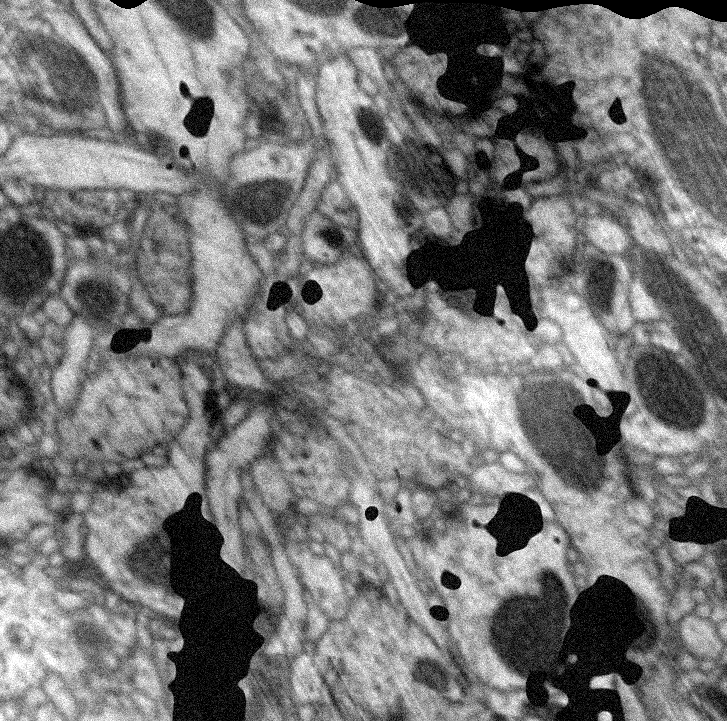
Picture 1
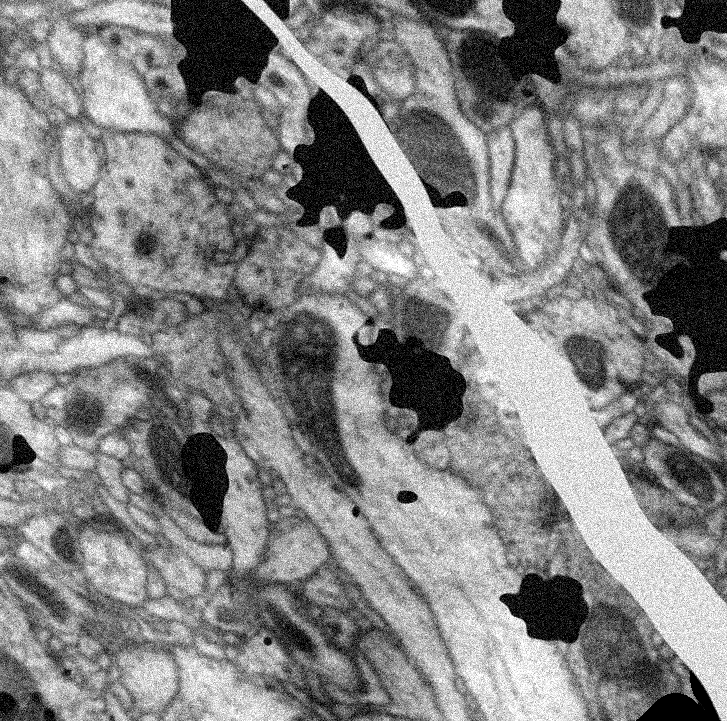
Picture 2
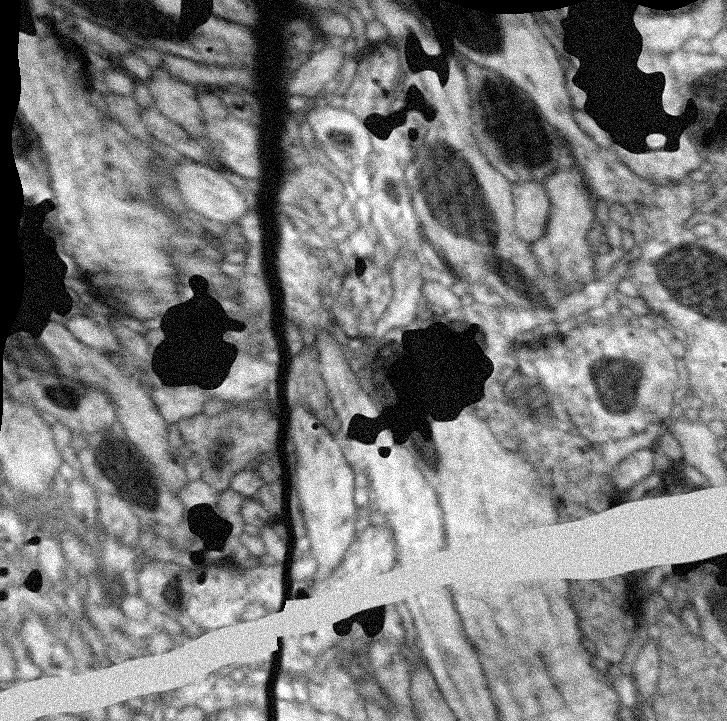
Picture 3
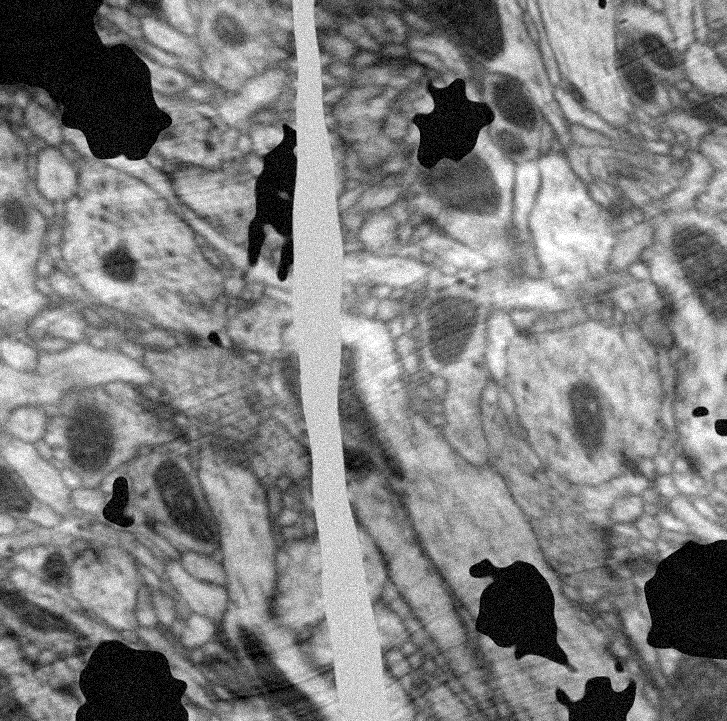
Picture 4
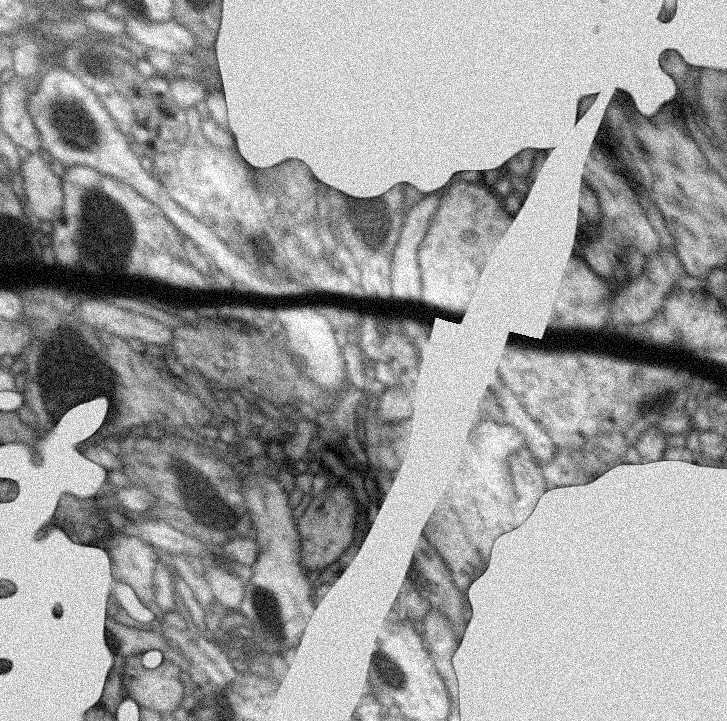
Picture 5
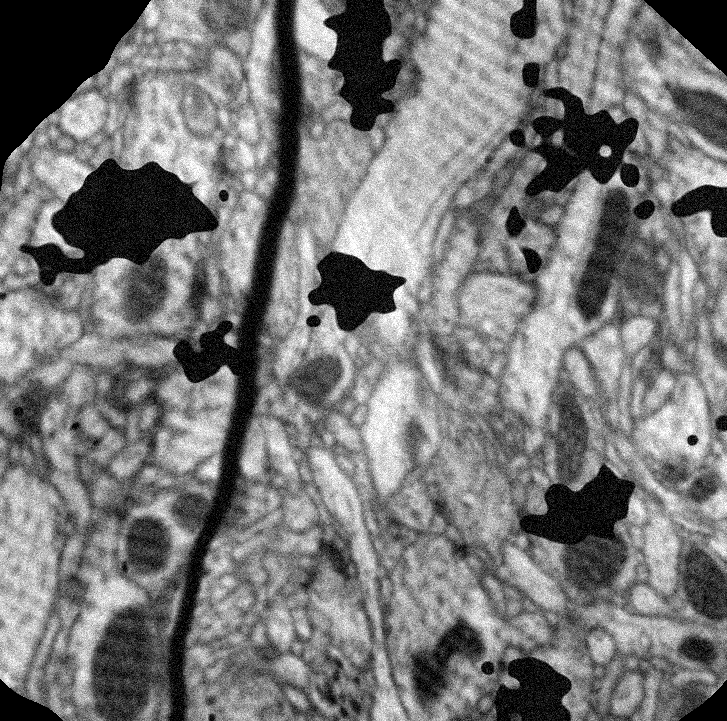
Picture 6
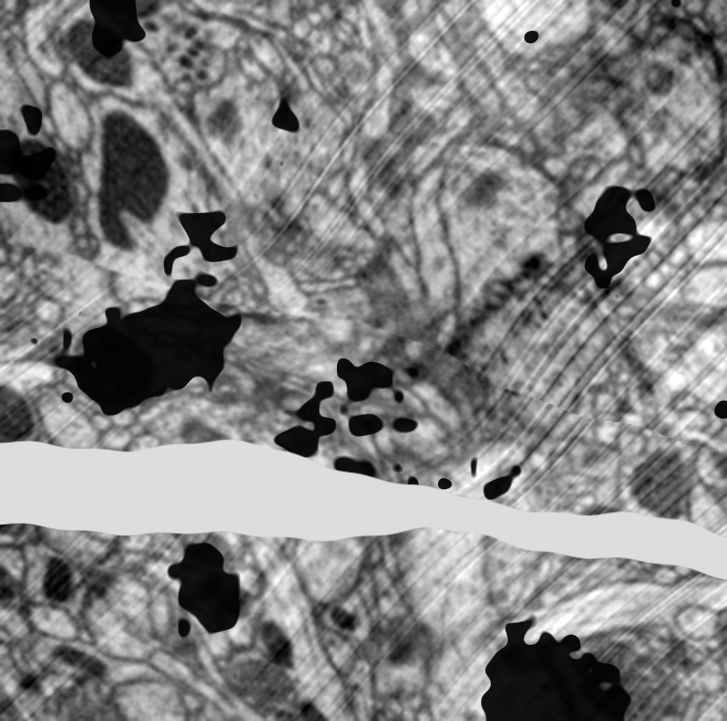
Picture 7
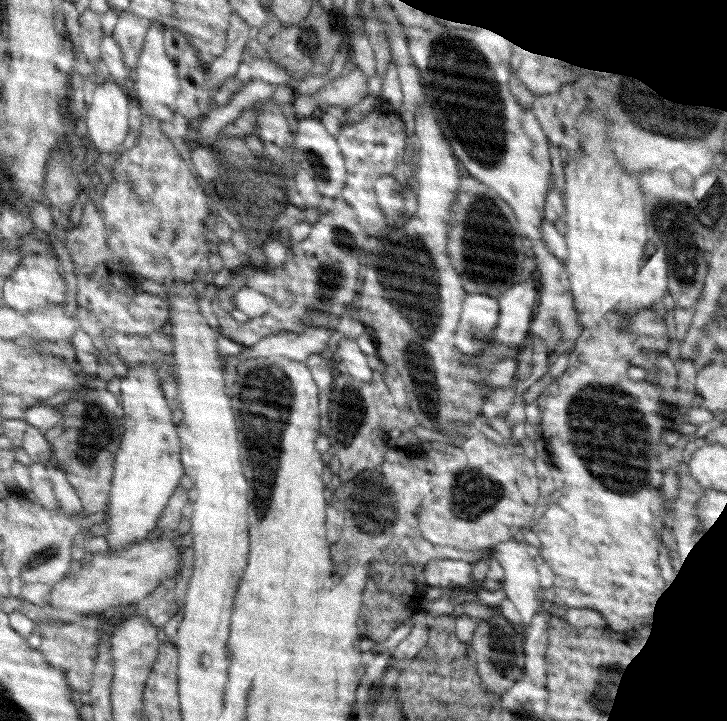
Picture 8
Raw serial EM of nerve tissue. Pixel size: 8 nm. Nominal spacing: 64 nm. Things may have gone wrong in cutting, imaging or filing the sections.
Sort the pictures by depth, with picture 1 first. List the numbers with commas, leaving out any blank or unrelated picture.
1, 7, 5, 6, 4, 2, 3, 8

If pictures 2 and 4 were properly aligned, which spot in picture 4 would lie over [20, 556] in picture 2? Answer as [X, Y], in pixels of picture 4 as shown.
[9, 580]

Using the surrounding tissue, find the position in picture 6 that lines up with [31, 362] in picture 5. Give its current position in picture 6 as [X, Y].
[614, 597]

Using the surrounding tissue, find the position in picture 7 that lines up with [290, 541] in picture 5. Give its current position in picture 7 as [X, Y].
[289, 574]

